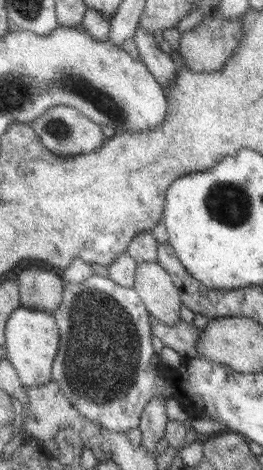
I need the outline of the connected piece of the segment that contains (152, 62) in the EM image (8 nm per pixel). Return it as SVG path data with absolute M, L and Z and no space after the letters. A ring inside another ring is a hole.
M139 24L132 36L133 42L139 52L139 58L145 65L145 68L151 73L151 76L159 83L161 88L169 87L173 83L173 77L177 76L176 64L171 56L163 53L153 35L145 33Z

